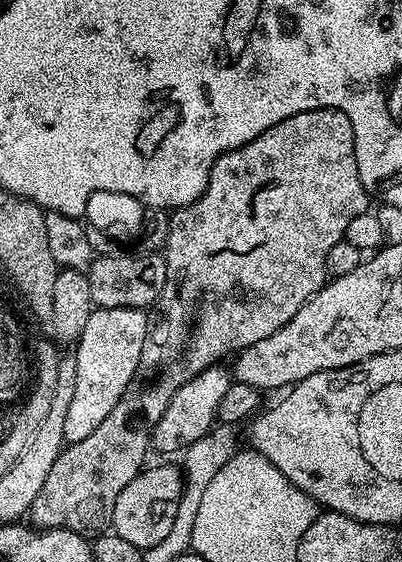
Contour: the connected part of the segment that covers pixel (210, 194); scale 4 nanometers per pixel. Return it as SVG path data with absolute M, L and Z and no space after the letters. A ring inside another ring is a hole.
M332 107L293 113L293 117L285 117L285 121L277 121L277 125L265 129L265 133L261 133L261 137L253 137L253 141L249 141L232 151L226 151L224 155L217 157L217 161L209 173L209 185L205 185L205 193L201 193L201 197L197 197L197 201L172 210L169 215L165 248L167 280L165 281L165 289L159 295L157 304L159 316L156 319L154 316L153 322L148 326L145 345L141 349L142 370L144 372L147 370L151 375L159 375L159 379L153 380L152 383L143 383L140 387L138 385L132 386L123 399L117 401L117 405L113 405L113 413L109 413L109 417L105 417L105 421L101 421L101 425L97 425L97 429L93 429L93 433L89 433L89 437L85 437L85 441L68 443L64 446L57 461L53 461L53 469L49 469L49 477L45 480L45 485L41 485L41 493L37 493L37 501L33 501L29 512L30 522L36 528L45 531L63 527L66 531L72 531L84 537L98 537L104 534L111 527L113 505L117 505L117 497L121 494L121 489L125 489L125 485L129 485L129 481L133 481L133 477L137 477L141 468L148 462L146 459L147 451L149 452L151 447L151 434L157 421L161 421L161 413L165 413L173 393L177 393L177 389L181 385L185 385L185 381L197 377L197 373L201 373L207 367L216 366L225 355L232 356L234 353L243 351L249 345L257 345L257 341L265 341L265 337L277 333L277 329L281 329L281 325L290 321L293 313L297 313L297 309L301 309L301 305L308 303L322 289L323 284L328 282L327 258L329 257L329 249L333 249L333 245L344 242L349 229L349 221L353 221L353 217L369 210L367 202L369 202L369 196L361 185L361 173L357 169L353 121L349 121L349 117L345 117L345 113ZM198 311L199 319L191 319Z

